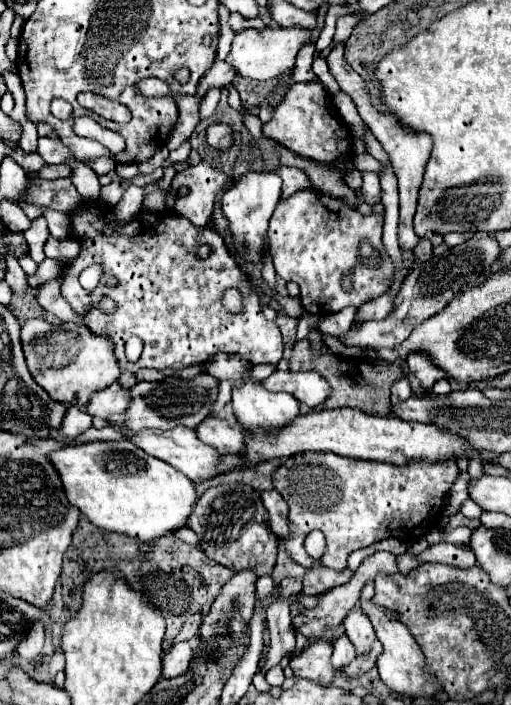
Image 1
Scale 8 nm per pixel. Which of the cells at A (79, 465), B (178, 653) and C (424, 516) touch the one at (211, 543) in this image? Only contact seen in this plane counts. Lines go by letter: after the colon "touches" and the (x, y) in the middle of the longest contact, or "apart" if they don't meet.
A: touches (192, 512)
B: apart
C: touches (288, 512)

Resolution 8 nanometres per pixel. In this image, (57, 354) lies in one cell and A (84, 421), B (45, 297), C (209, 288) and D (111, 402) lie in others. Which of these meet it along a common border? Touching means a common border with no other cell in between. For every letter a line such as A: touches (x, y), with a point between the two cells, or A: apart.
A: touches (76, 404)
B: touches (74, 323)
C: touches (107, 340)
D: touches (98, 389)

